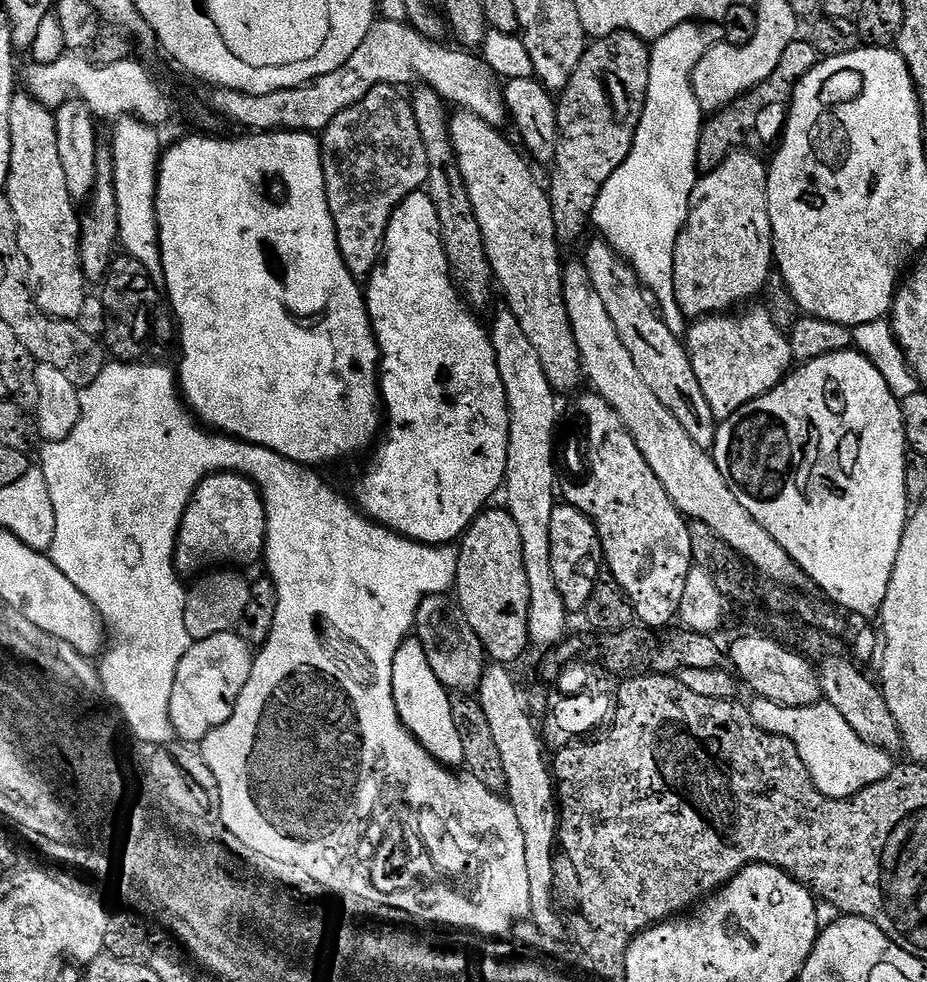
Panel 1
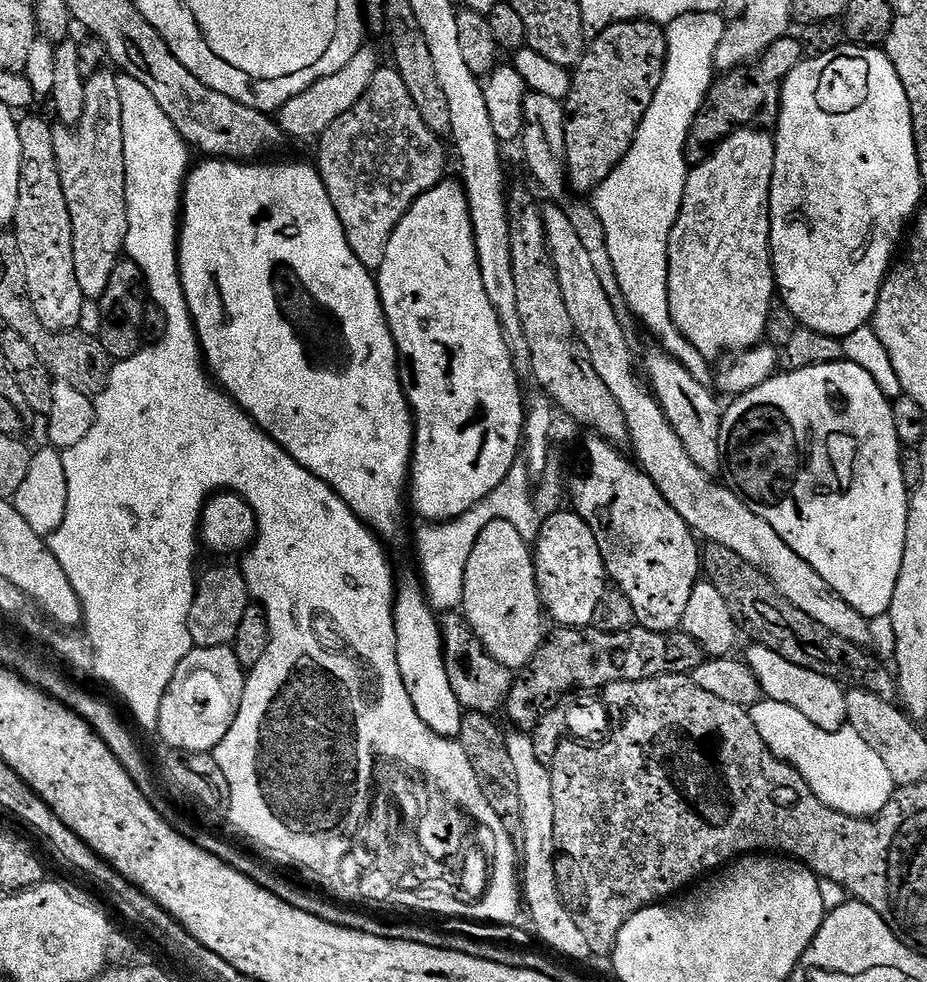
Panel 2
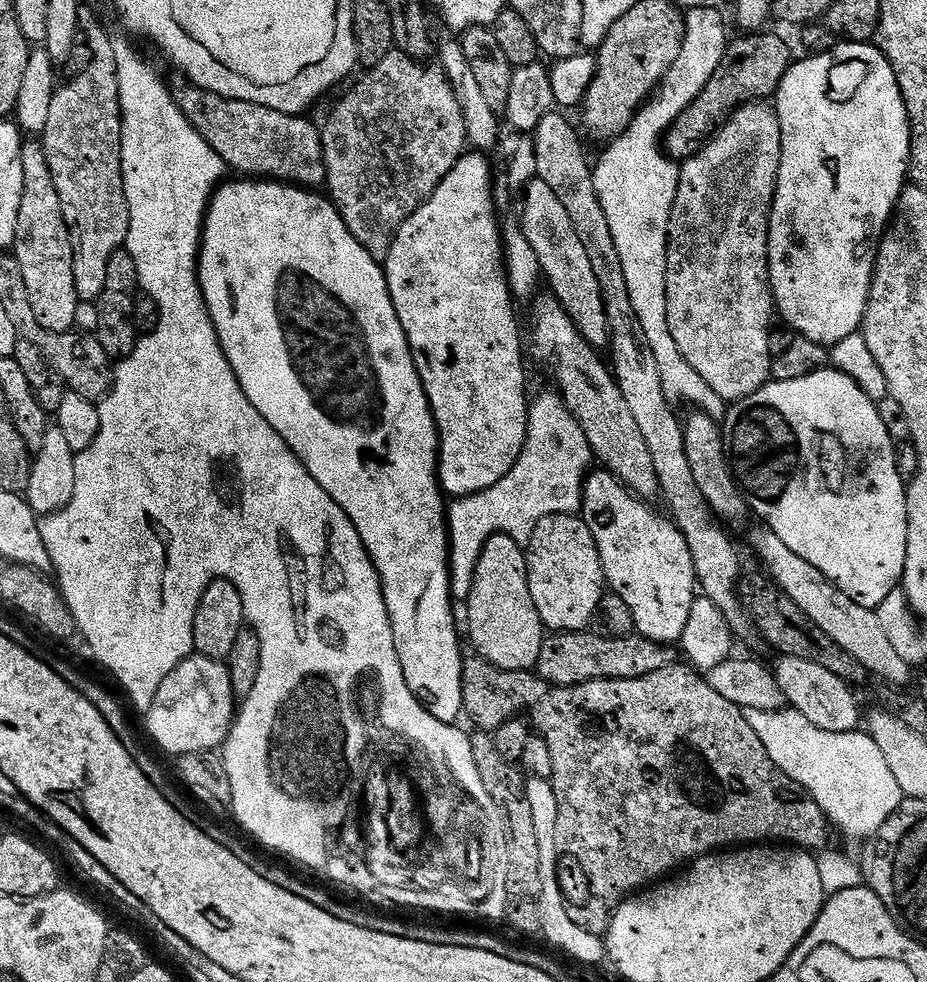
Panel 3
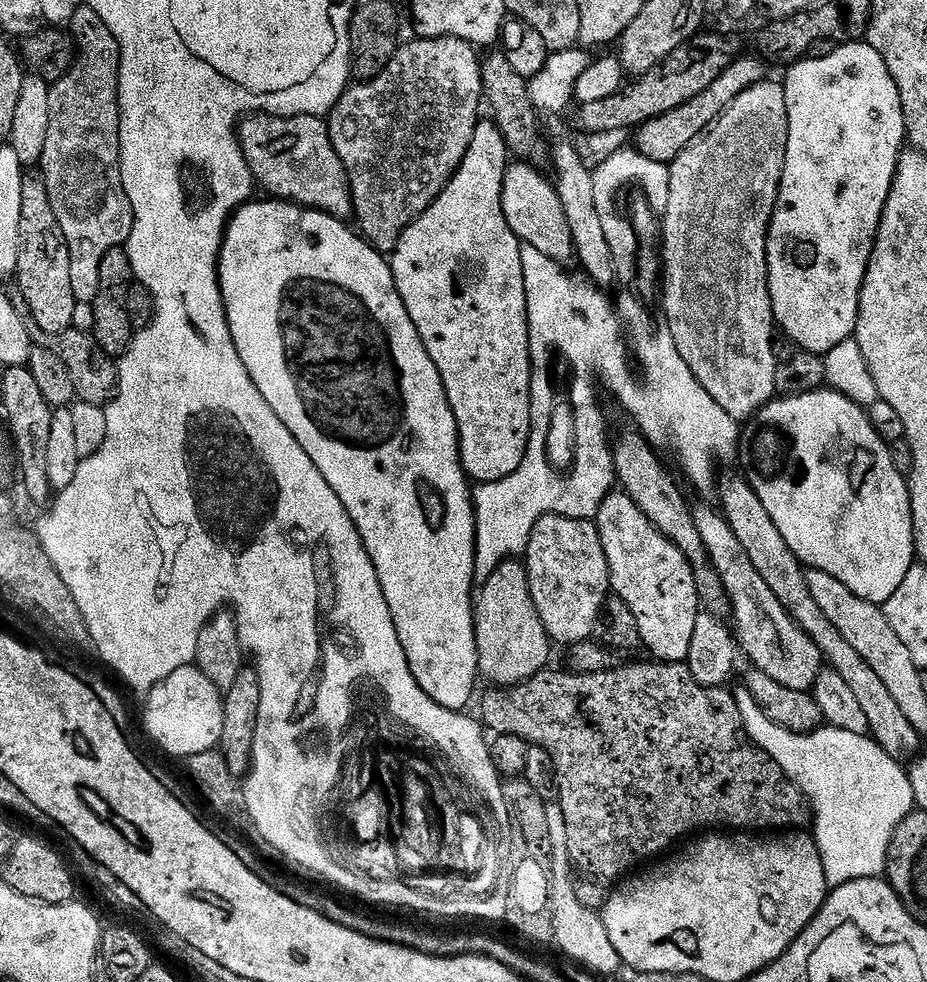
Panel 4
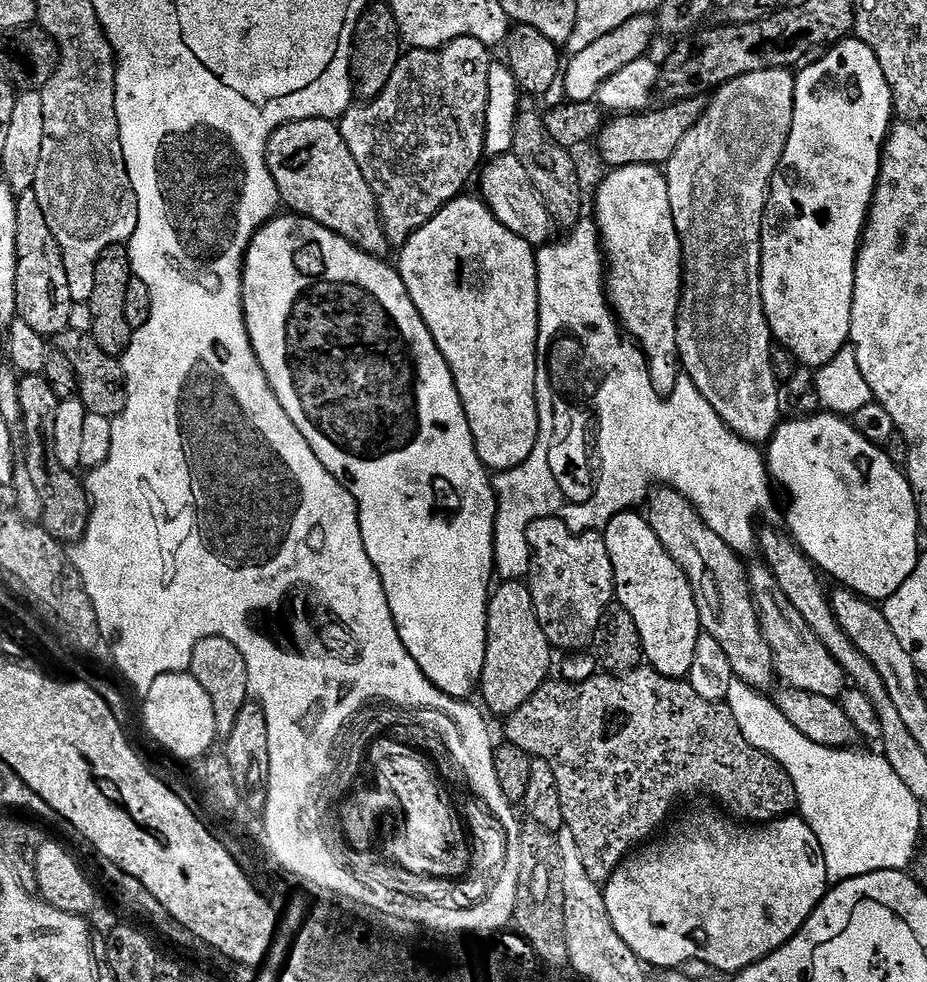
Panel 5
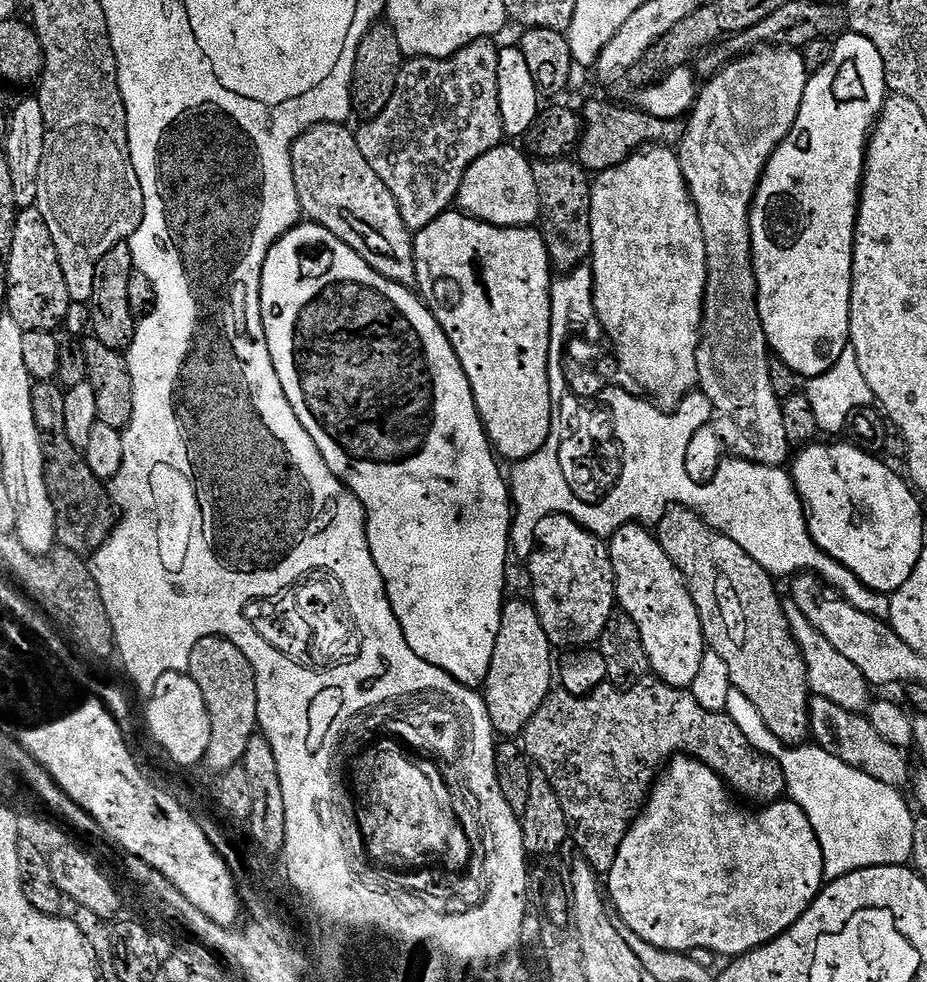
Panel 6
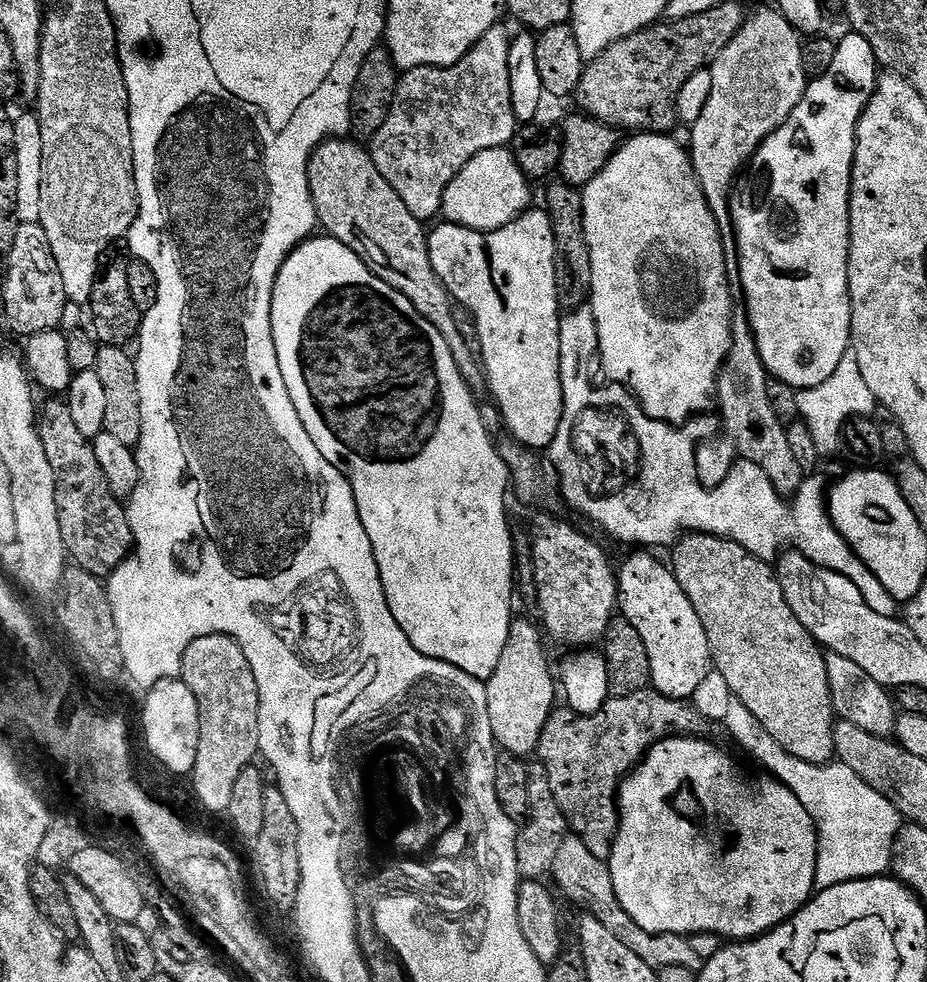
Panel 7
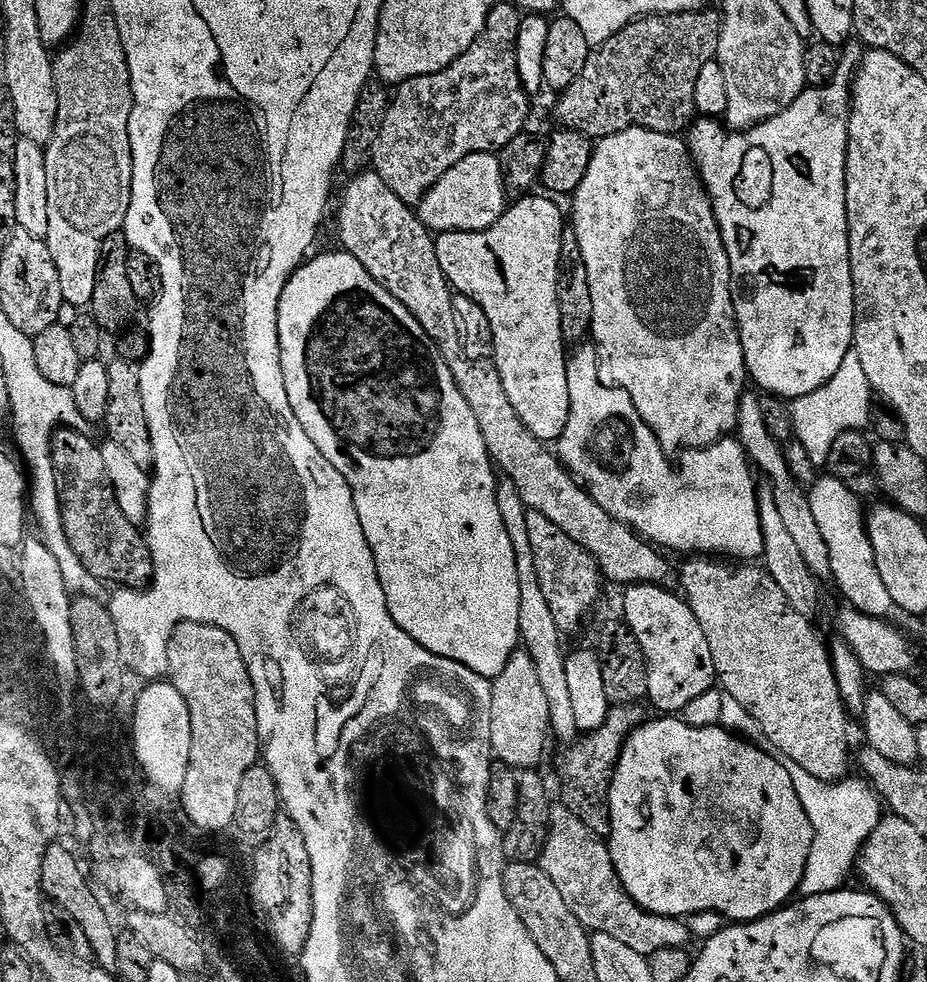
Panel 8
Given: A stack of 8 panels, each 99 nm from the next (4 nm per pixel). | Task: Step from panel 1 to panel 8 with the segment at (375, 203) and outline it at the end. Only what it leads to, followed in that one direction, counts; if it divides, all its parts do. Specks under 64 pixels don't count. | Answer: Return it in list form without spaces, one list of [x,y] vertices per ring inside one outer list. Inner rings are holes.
[[[497,2],[482,34],[453,64],[440,72],[405,80],[395,89],[371,167],[402,202],[419,205],[438,178],[462,158],[479,152],[499,153],[510,138],[525,131],[530,96],[518,78],[516,57],[521,19],[521,9],[515,3]]]

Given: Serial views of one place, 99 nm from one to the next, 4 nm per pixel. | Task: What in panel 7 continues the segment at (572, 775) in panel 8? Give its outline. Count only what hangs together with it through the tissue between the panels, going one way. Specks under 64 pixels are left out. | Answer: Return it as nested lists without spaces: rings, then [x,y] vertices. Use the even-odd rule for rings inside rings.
[[[646,687],[634,694],[612,696],[602,706],[602,710],[589,716],[579,716],[567,706],[557,707],[542,730],[538,761],[546,768],[552,799],[555,806],[560,807],[561,814],[568,819],[571,831],[584,843],[586,850],[594,854],[594,858],[607,861],[612,855],[612,841],[616,838],[616,830],[620,827],[618,793],[624,777],[659,740],[666,740],[669,736],[708,738],[713,735],[712,728],[709,720],[702,718],[702,714],[698,714],[698,710],[689,701],[672,700],[669,696]]]

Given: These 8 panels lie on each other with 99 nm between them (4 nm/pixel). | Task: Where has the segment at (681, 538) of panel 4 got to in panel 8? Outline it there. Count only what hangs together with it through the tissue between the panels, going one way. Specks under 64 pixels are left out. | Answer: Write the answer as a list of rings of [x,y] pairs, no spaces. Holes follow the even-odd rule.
[[[688,558],[685,560],[688,561],[685,562],[684,569],[681,572],[679,569],[678,572],[678,584],[680,580],[681,586],[684,587],[682,595],[694,610],[694,618],[698,618],[698,626],[702,626],[702,634],[706,634],[706,643],[710,646],[710,658],[714,658],[714,670],[716,671],[719,687],[727,695],[733,696],[740,705],[746,706],[746,710],[750,710],[754,722],[758,722],[763,739],[768,739],[773,744],[771,747],[784,760],[798,762],[798,766],[802,766],[802,770],[814,774],[814,778],[822,778],[822,782],[835,784],[837,780],[845,779],[849,775],[848,716],[850,717],[850,712],[849,709],[844,707],[844,699],[840,696],[838,690],[838,682],[832,669],[829,645],[820,642],[820,636],[816,633],[815,626],[812,625],[813,621],[794,610],[794,606],[787,601],[786,595],[782,594],[781,587],[774,582],[774,578],[763,567],[752,568],[756,566],[748,562],[724,562],[728,564],[719,564],[716,561],[719,559],[716,558]]]

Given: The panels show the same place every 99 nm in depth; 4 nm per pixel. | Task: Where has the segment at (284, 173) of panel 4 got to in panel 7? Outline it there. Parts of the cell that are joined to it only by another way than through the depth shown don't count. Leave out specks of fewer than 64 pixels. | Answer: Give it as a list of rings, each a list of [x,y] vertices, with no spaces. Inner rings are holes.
[[[333,138],[319,144],[310,158],[308,185],[310,194],[314,198],[319,227],[327,235],[342,242],[350,250],[354,250],[354,254],[358,254],[358,258],[362,258],[364,265],[378,278],[382,278],[382,282],[394,286],[394,290],[398,290],[398,294],[406,294],[406,298],[410,298],[410,302],[414,302],[414,310],[418,310],[418,314],[422,314],[422,318],[426,318],[426,322],[430,322],[430,326],[434,326],[438,330],[438,334],[442,334],[442,338],[446,338],[446,346],[450,346],[450,354],[454,354],[454,362],[458,366],[462,378],[468,381],[469,388],[483,389],[486,381],[482,375],[481,361],[474,355],[473,345],[471,348],[464,341],[464,336],[460,333],[459,326],[456,325],[457,309],[454,307],[454,301],[438,278],[438,274],[434,274],[434,266],[430,266],[428,232],[425,225],[418,218],[414,218],[414,214],[410,214],[406,202],[402,202],[402,198],[398,198],[398,190],[394,190],[394,186],[390,186],[390,182],[386,182],[386,178],[382,178],[378,166],[372,161],[371,151],[365,145],[363,148],[360,144],[363,143],[352,138]]]

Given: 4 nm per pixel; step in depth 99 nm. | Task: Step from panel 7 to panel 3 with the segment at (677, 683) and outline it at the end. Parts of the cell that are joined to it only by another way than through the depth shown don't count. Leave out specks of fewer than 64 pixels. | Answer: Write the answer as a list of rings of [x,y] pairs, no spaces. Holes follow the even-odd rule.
[[[599,471],[584,481],[582,519],[594,534],[607,587],[630,606],[639,635],[675,645],[690,622],[690,606],[698,598],[690,546],[667,515],[659,516],[651,503],[635,496],[611,472]]]

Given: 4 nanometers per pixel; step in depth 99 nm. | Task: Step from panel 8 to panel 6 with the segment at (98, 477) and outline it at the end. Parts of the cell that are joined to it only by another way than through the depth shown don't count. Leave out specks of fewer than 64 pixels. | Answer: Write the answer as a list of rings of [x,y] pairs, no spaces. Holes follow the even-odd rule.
[[[39,381],[32,387],[34,420],[38,425],[40,440],[44,444],[44,477],[51,490],[55,510],[56,542],[59,547],[70,550],[82,557],[89,557],[103,546],[115,527],[116,512],[105,485],[90,470],[83,453],[75,448],[66,437],[65,391],[53,381]]]

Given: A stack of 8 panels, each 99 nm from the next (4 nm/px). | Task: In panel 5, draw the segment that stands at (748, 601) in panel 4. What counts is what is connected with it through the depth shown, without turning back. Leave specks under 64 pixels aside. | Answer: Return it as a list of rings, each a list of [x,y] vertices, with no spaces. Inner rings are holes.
[[[763,562],[749,563],[748,585],[752,591],[752,598],[756,602],[756,612],[760,616],[760,629],[772,651],[772,661],[776,667],[776,674],[787,687],[806,690],[810,694],[822,694],[822,698],[837,699],[845,691],[846,677],[842,666],[830,658],[830,650],[818,642],[814,630],[806,626],[806,618],[790,606],[786,594],[778,586],[772,569]]]

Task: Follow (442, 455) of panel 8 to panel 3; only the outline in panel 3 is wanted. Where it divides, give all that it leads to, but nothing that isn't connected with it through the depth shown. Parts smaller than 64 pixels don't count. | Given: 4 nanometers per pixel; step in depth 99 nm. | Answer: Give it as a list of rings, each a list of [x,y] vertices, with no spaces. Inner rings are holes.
[[[232,178],[221,183],[212,194],[208,203],[208,213],[204,216],[204,234],[200,238],[200,289],[208,307],[210,318],[214,322],[214,330],[218,334],[218,342],[246,394],[250,398],[250,406],[278,430],[278,434],[290,446],[290,450],[310,470],[314,482],[342,506],[342,510],[354,522],[354,530],[362,538],[366,550],[380,576],[382,594],[386,602],[386,610],[390,618],[390,626],[394,630],[394,646],[398,658],[402,662],[402,674],[406,678],[406,686],[420,700],[421,706],[438,722],[456,724],[461,719],[464,703],[462,702],[462,666],[465,653],[460,653],[460,636],[456,633],[456,616],[452,613],[452,569],[448,566],[448,514],[446,511],[446,496],[438,479],[438,457],[440,455],[440,431],[436,428],[436,419],[432,407],[428,405],[426,390],[422,386],[422,378],[414,366],[414,358],[410,350],[410,342],[406,338],[406,330],[402,330],[402,322],[398,322],[398,310],[394,310],[394,302],[390,298],[388,280],[384,277],[381,261],[370,258],[366,250],[346,230],[346,222],[338,214],[335,204],[327,195],[316,190],[298,188],[263,178]],[[229,183],[229,184],[228,184]],[[321,195],[321,196],[320,196]],[[445,500],[445,504],[444,504]],[[392,580],[412,580],[412,592],[395,592]],[[404,627],[412,628],[412,636]],[[459,718],[459,719],[458,719]]]

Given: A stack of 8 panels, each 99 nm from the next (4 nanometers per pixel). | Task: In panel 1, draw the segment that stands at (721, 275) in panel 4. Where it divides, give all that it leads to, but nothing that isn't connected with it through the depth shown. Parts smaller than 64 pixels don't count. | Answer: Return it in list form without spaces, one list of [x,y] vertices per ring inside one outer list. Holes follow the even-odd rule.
[[[733,150],[714,171],[697,179],[688,203],[688,217],[674,246],[674,294],[688,318],[728,314],[761,295],[774,272],[772,227],[768,209],[768,169],[752,150]]]

